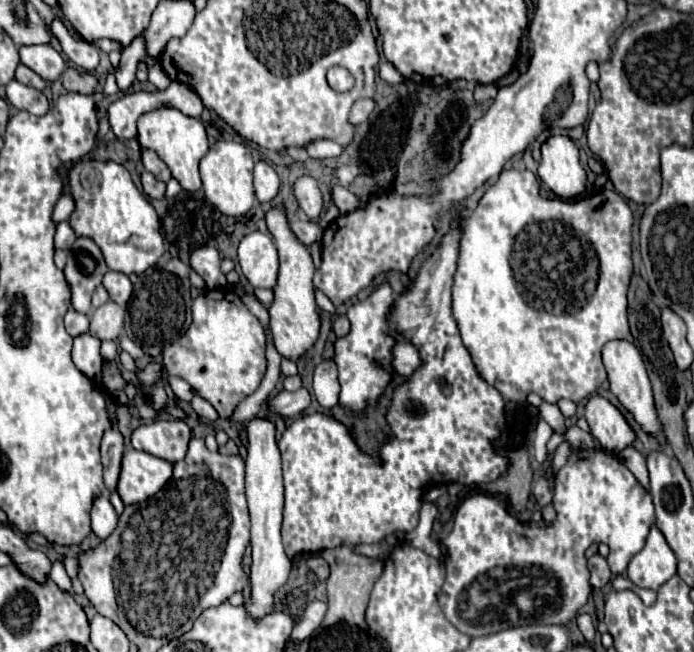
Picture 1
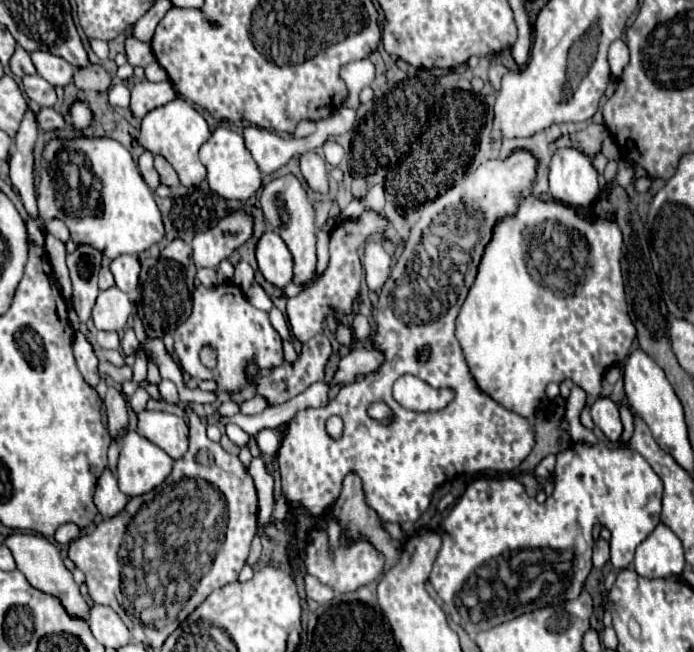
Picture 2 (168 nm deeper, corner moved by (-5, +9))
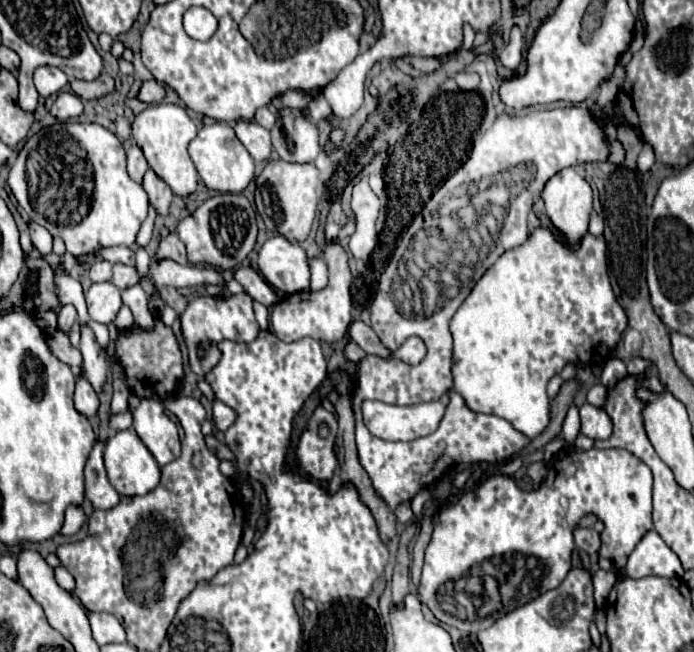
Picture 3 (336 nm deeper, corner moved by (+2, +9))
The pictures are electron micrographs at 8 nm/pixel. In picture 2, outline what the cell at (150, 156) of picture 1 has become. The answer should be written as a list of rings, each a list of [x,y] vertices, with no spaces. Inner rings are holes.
[[[156,155],[156,157],[154,157],[154,165],[156,165],[156,171],[160,173],[160,181],[162,181],[162,185],[170,185],[170,187],[180,185],[176,171],[172,169],[172,165],[170,165],[164,157]]]

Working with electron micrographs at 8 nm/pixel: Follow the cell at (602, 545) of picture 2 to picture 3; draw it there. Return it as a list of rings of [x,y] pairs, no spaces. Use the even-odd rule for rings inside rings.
[[[577,525],[573,531],[575,531],[573,533],[575,535],[575,545],[579,549],[583,549],[589,555],[595,555],[599,551],[601,541],[599,541],[599,533],[593,527],[581,527],[581,525]]]

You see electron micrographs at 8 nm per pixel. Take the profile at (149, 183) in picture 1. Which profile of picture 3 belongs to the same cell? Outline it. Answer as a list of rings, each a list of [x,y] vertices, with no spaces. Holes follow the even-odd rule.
[[[131,145],[127,149],[127,171],[129,171],[129,177],[137,183],[143,181],[143,175],[147,171],[147,161],[145,161],[145,155],[143,151],[137,147],[137,145]]]

